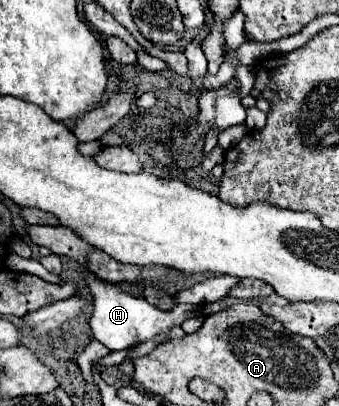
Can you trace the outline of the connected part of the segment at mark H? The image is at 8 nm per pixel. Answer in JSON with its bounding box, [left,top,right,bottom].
[83,274,207,350]

